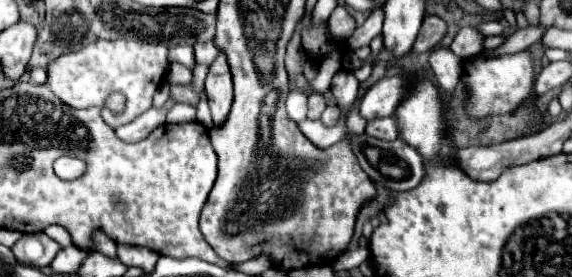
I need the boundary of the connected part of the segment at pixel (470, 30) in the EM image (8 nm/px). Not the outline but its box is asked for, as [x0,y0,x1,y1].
[451,27,485,59]

